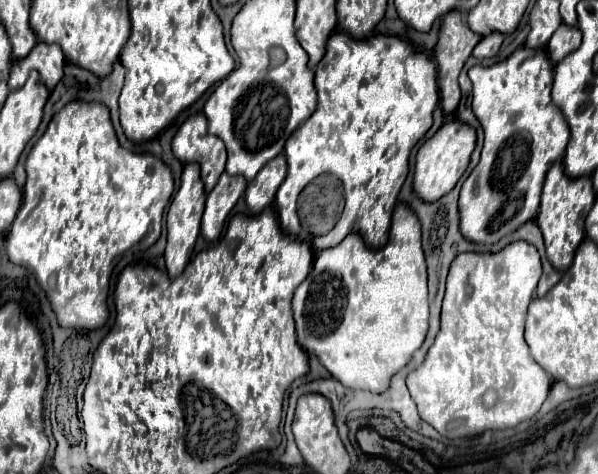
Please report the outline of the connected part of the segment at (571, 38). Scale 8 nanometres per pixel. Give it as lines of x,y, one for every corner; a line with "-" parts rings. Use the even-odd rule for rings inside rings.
562,23
554,31
554,35
552,35
550,43
548,43
548,55
550,55
552,63
558,63
568,53
572,53
580,45
580,39
582,39
582,35
580,35
580,29
578,27
572,27
572,25

